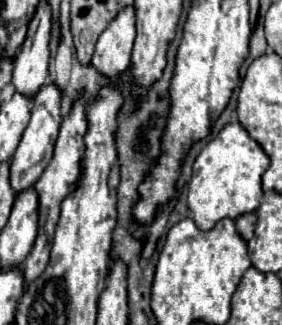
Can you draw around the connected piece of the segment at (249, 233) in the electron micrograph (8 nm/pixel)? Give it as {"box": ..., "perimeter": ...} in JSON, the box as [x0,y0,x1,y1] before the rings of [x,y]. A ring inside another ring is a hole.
{"box":[235,211,257,241],"perimeter":[[[251,211],[251,213],[243,213],[243,215],[239,215],[239,217],[235,219],[235,225],[237,225],[237,229],[239,229],[239,233],[241,233],[241,237],[243,237],[245,241],[249,241],[249,239],[253,237],[255,221],[257,221],[255,211]]]}

